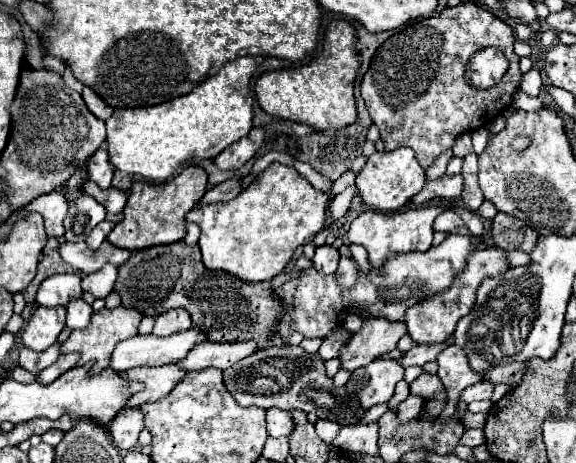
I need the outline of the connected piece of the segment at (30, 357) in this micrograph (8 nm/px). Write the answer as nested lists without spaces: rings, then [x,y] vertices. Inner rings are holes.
[[[53,344],[45,352],[33,352],[31,348],[23,348],[19,354],[19,366],[23,366],[33,374],[39,374],[43,368],[51,366],[57,360],[57,356],[59,356],[59,344]]]

